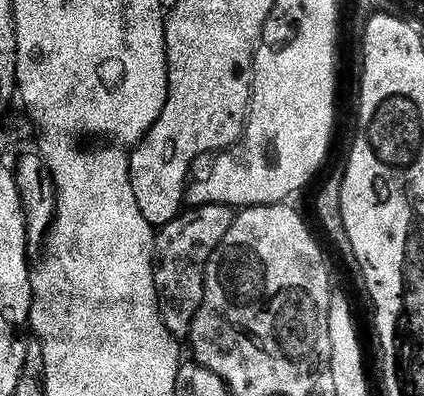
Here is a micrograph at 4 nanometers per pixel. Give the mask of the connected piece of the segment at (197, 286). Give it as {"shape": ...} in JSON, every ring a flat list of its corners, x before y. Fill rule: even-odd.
{"shape":[[204,205,183,210,168,226,161,228,154,237,154,284,158,294,158,308,162,314,164,325,175,339,182,341,190,334,190,326,204,301,206,292,206,266,212,253,228,237,228,229,234,224,235,208,224,205]]}

